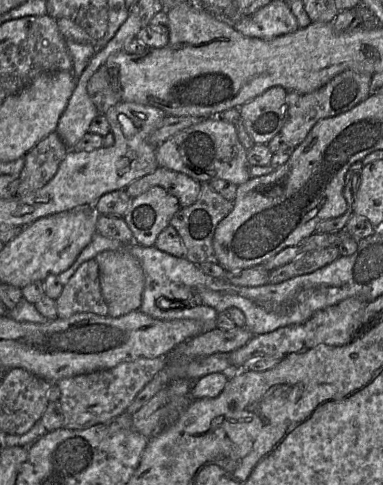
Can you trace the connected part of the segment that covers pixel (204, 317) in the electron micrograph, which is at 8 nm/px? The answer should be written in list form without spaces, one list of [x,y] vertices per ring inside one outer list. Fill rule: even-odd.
[[[96,232],[91,242],[81,251],[75,262],[67,270],[57,276],[58,281],[62,285],[65,285],[83,262],[95,259],[100,252],[117,250],[128,251],[140,263],[144,271],[145,287],[142,295],[142,303],[139,308],[142,313],[152,318],[165,321],[176,319],[196,320],[201,325],[201,334],[216,328],[218,312],[210,306],[199,305],[196,307],[171,308],[173,301],[184,302],[189,298],[191,293],[191,287],[188,287],[189,280],[202,279],[199,275],[199,272],[201,273],[202,270],[198,265],[193,264],[188,259],[175,257],[159,250],[155,246],[143,247],[137,243],[123,244]]]

